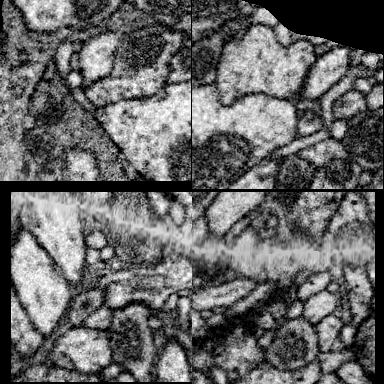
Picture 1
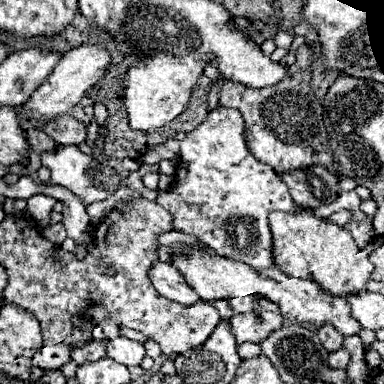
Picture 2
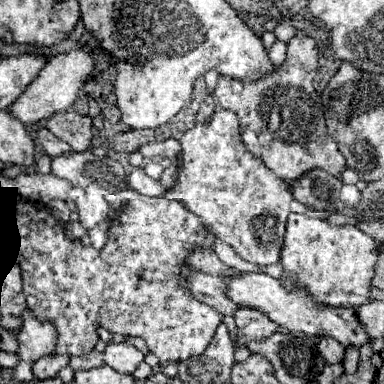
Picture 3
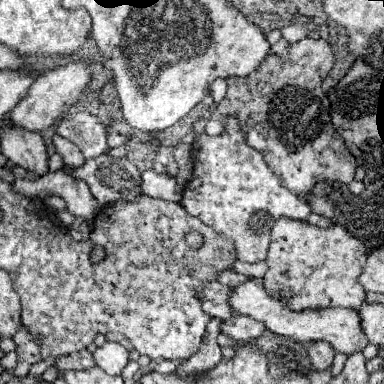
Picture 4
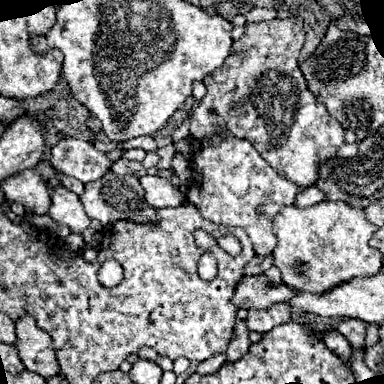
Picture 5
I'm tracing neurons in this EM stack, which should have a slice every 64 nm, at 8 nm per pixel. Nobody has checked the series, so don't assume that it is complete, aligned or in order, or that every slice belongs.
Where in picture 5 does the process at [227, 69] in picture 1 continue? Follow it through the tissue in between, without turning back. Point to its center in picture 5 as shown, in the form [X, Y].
[318, 249]

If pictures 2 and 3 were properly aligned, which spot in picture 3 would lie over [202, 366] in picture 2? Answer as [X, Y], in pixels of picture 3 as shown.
[202, 370]

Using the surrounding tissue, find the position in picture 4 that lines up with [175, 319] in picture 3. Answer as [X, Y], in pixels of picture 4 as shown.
[166, 318]

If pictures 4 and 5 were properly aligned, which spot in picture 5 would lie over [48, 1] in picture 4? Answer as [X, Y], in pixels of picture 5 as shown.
[11, 36]

